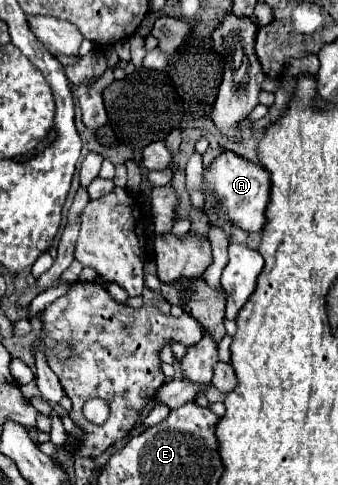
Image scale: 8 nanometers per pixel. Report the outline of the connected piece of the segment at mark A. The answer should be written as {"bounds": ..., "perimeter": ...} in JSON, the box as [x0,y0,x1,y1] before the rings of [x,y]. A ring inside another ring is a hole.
{"bounds":[203,151,271,231],"perimeter":[[[223,151],[207,169],[203,177],[203,187],[205,187],[205,211],[217,207],[223,219],[227,219],[229,223],[237,223],[245,231],[263,231],[263,225],[267,223],[265,213],[271,195],[271,179],[263,167],[245,161],[231,151]],[[207,189],[213,193],[215,201],[211,201]]]}

